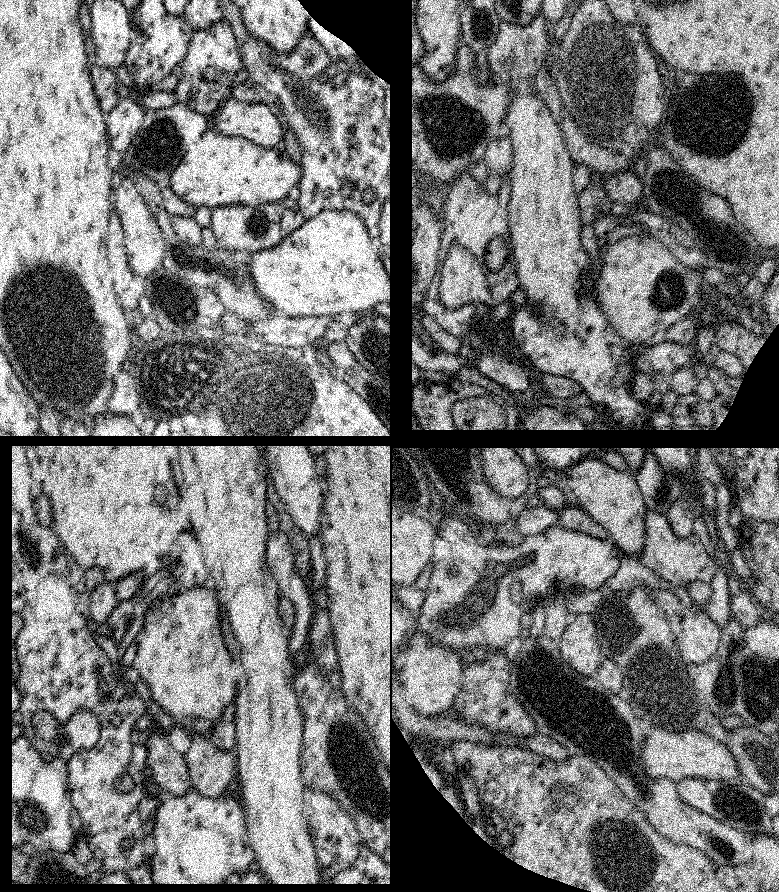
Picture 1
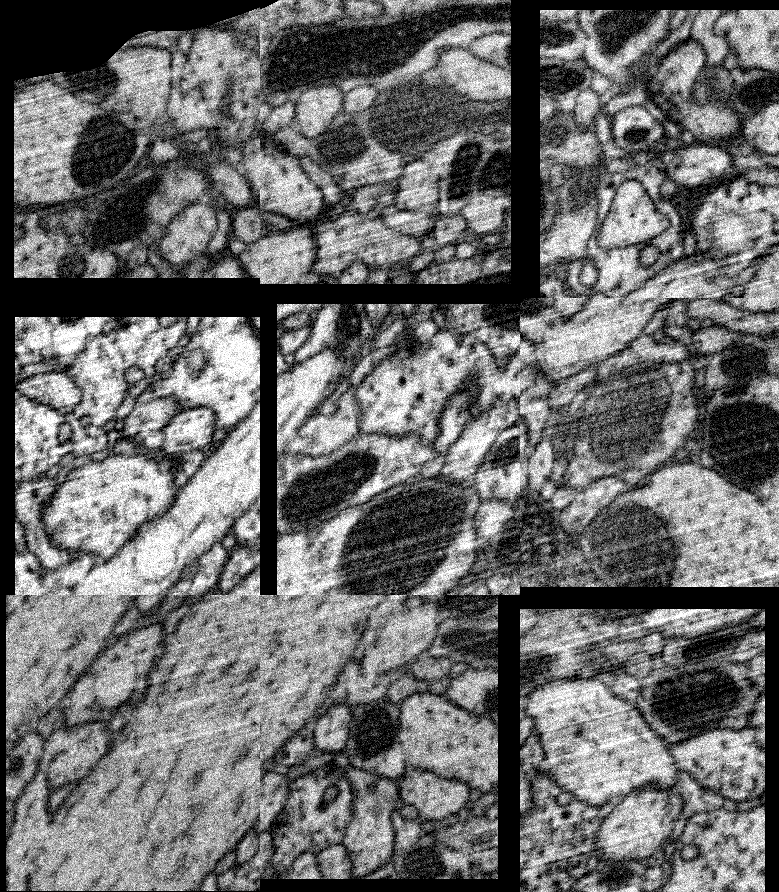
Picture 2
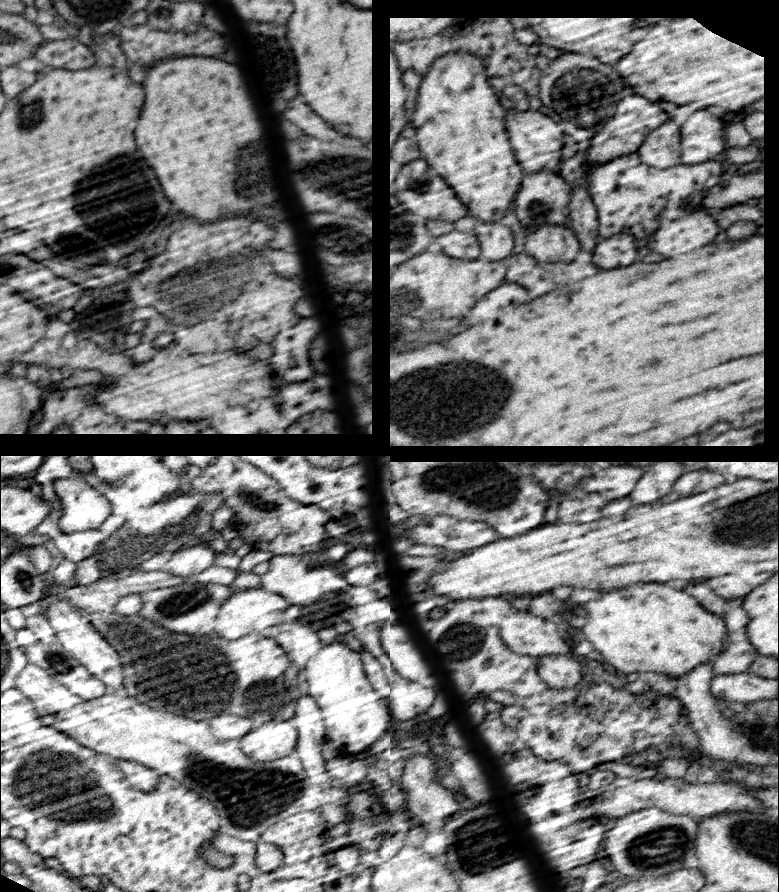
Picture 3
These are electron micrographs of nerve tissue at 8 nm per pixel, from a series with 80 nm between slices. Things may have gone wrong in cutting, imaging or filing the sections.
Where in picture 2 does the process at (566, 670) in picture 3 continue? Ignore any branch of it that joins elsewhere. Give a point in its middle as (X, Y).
(149, 418)

